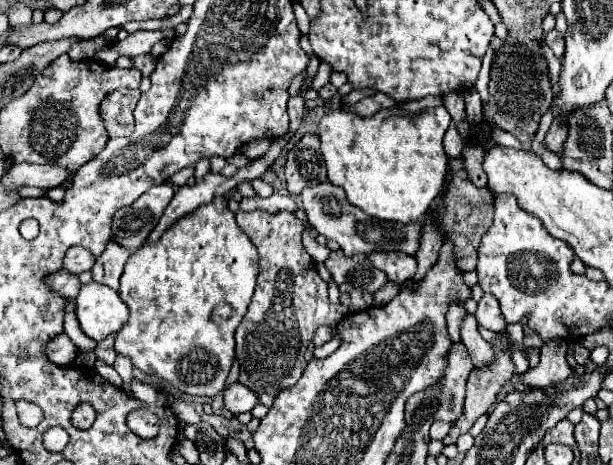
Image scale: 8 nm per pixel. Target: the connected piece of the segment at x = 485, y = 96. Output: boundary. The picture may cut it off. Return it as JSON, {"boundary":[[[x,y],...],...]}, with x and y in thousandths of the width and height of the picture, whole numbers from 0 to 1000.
{"boundary":[[[801,101],[796,103],[793,116],[790,118],[786,131],[786,146],[783,151],[783,159],[777,172],[777,181],[773,187],[780,194],[783,202],[783,211],[786,219],[793,222],[798,213],[798,198],[796,198],[796,178],[798,178],[798,159],[801,151],[801,133],[809,114],[812,101]]]}

